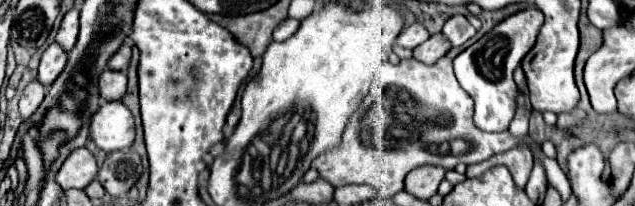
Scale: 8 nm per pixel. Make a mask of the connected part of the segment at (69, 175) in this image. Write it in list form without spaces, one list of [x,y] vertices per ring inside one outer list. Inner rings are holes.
[[[77,148],[67,156],[55,180],[63,190],[65,188],[83,190],[97,176],[97,170],[99,168],[95,156],[87,148]]]

